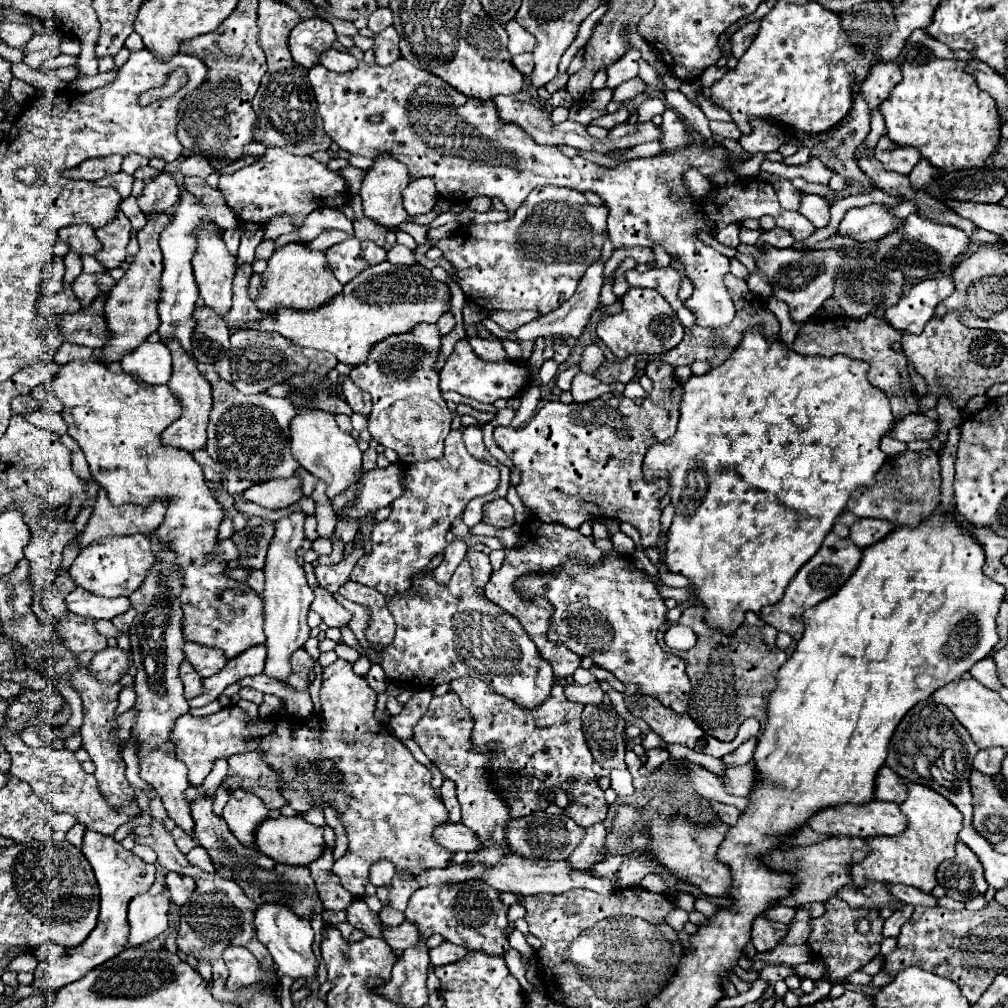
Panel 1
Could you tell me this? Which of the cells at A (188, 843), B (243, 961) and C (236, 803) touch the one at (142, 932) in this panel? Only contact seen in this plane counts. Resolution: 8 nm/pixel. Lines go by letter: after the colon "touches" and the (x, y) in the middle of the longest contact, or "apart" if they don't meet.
A: apart
B: apart
C: apart

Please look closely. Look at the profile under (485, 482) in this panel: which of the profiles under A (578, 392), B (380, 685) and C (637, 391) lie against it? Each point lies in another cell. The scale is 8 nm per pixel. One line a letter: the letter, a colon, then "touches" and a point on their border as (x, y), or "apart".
A: apart
B: touches (384, 672)
C: apart

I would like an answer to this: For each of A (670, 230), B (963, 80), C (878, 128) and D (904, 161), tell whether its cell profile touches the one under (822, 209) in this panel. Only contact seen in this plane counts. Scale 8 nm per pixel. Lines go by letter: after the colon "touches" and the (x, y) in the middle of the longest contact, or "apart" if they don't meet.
A: touches (807, 219)
B: apart
C: apart
D: apart

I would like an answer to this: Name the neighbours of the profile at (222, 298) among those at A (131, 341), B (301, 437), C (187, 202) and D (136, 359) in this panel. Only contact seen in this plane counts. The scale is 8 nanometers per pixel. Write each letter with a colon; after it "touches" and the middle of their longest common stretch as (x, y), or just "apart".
A: apart
B: apart
C: touches (193, 256)
D: apart

